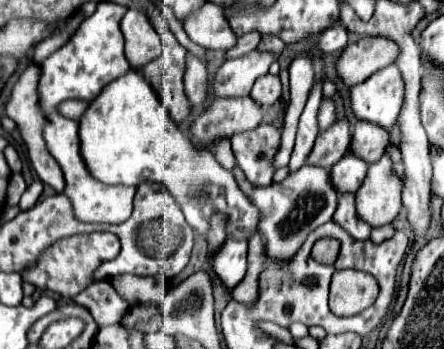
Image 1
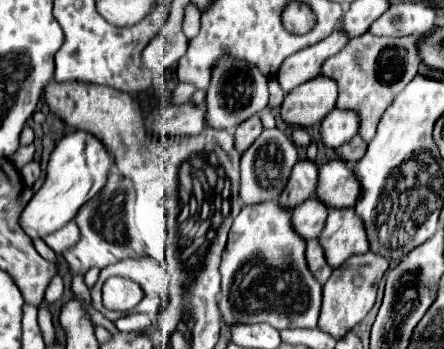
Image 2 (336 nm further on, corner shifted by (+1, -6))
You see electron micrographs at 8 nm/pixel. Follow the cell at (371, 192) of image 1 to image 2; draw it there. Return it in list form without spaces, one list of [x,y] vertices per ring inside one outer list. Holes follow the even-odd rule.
[[[353,208],[329,210],[325,228],[319,234],[319,244],[329,266],[339,268],[349,256],[369,252],[369,242],[361,218]]]

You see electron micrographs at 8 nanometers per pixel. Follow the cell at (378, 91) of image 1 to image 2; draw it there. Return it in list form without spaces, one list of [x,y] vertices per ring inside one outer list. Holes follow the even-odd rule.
[[[331,110],[321,126],[319,126],[319,136],[321,142],[327,148],[339,148],[341,144],[349,142],[359,130],[359,116],[349,110]]]

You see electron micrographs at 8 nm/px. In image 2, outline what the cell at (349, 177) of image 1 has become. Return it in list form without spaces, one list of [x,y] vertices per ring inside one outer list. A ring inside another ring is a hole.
[[[309,198],[305,200],[299,208],[293,210],[291,214],[291,224],[293,230],[303,238],[303,240],[313,240],[319,236],[323,224],[325,224],[325,216],[327,216],[329,208],[325,208],[325,204],[321,204],[317,198]]]

